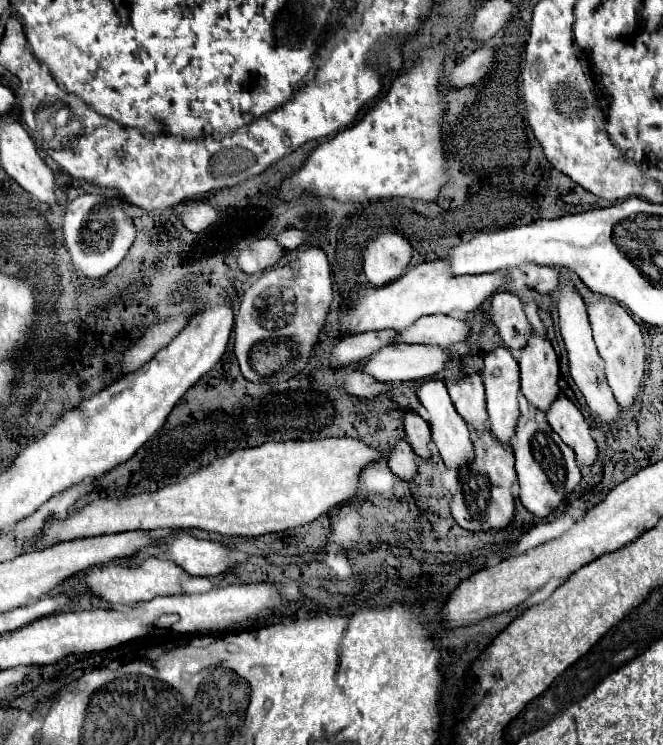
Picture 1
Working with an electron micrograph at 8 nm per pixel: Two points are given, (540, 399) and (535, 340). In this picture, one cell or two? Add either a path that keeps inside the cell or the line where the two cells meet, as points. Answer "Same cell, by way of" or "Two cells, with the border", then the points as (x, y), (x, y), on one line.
Same cell, by way of (545, 392)

